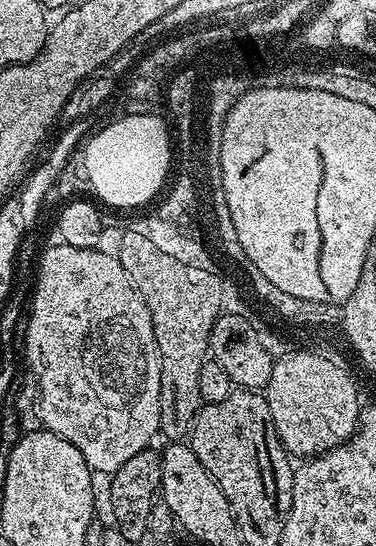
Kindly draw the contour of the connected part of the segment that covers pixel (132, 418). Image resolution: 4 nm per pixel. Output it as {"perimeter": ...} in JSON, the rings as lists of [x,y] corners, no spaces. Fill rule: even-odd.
{"perimeter":[[[55,242],[41,256],[41,265],[37,268],[37,289],[33,292],[33,309],[29,312],[29,325],[25,328],[25,356],[29,359],[32,379],[37,381],[37,409],[41,412],[42,425],[59,438],[71,442],[79,454],[88,462],[94,473],[112,474],[119,470],[123,462],[148,449],[153,444],[153,435],[158,435],[161,426],[159,414],[159,378],[161,377],[161,359],[159,346],[155,342],[155,330],[151,314],[147,310],[144,298],[133,285],[127,270],[120,259],[111,254],[103,254],[98,248],[80,249],[76,246]]]}

